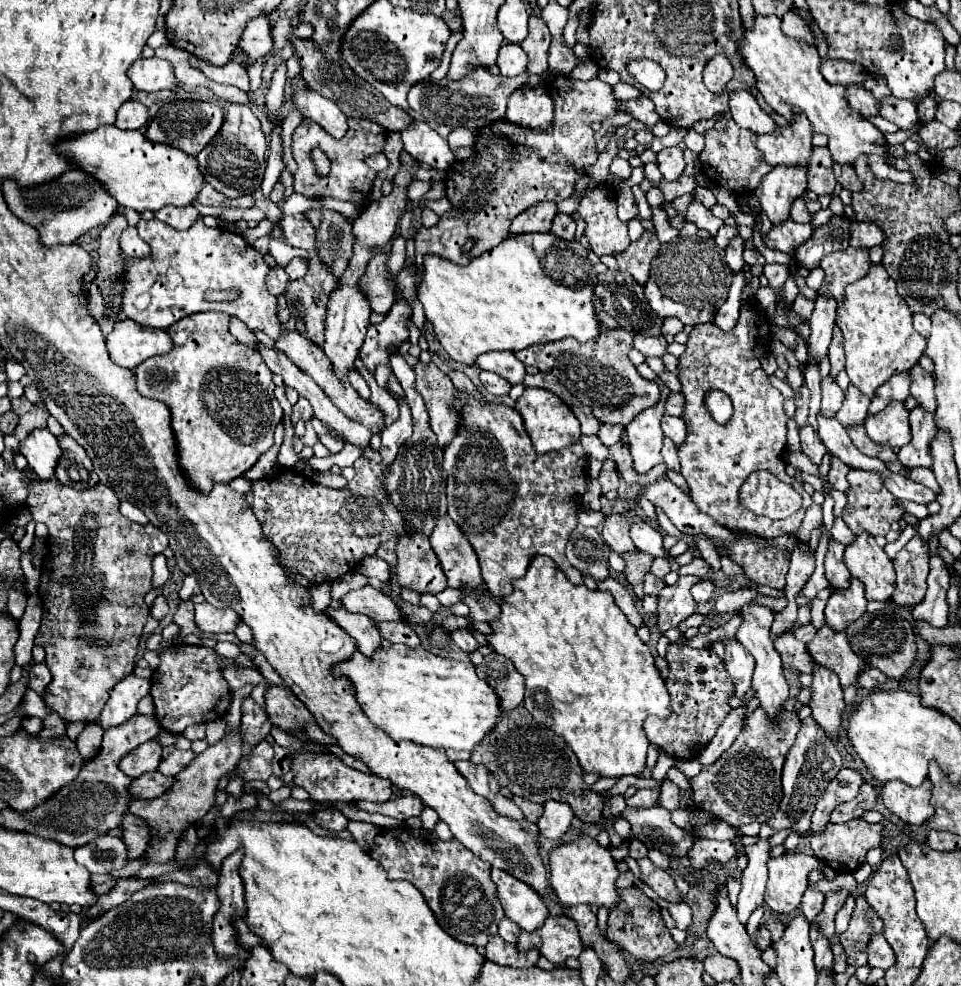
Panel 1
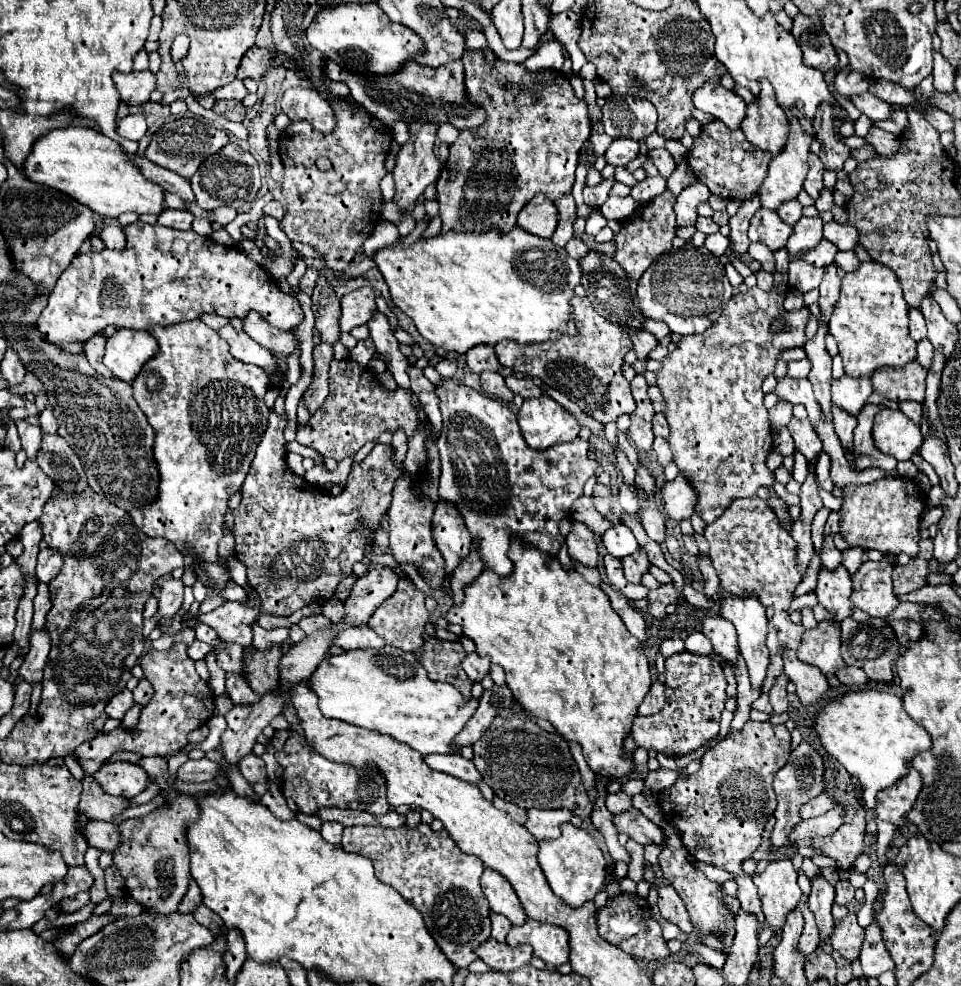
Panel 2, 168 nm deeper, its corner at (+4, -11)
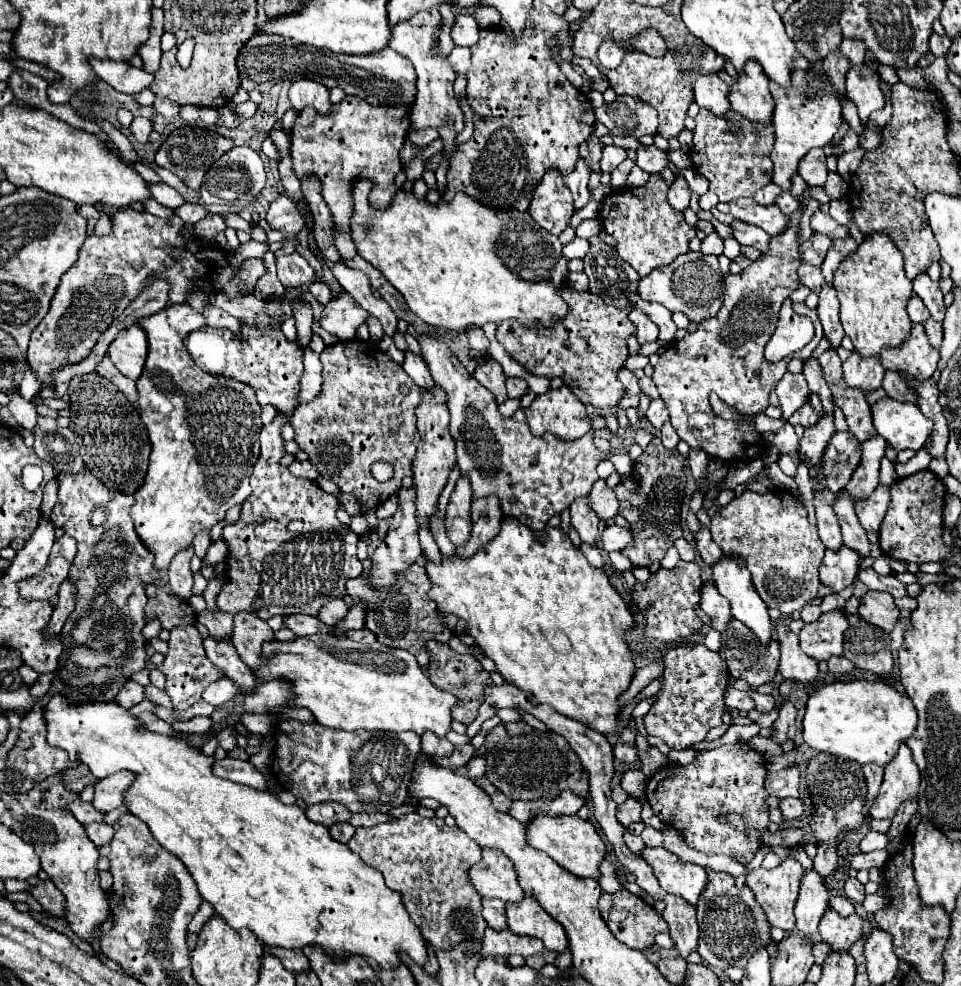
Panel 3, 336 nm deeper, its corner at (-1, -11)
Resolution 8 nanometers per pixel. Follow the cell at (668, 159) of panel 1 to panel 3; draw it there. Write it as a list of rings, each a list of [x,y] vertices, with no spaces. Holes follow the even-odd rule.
[[[654,145],[638,147],[636,157],[638,157],[638,167],[646,173],[660,173],[666,167],[666,161],[668,161],[666,151],[660,151]]]

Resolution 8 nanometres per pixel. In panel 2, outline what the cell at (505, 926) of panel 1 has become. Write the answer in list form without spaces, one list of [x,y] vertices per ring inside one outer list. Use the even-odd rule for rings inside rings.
[[[491,913],[491,927],[493,927],[491,937],[497,939],[497,941],[501,941],[501,943],[505,943],[505,937],[507,937],[507,933],[509,933],[509,929],[511,929],[513,925],[509,923],[507,917],[497,915],[497,913]]]

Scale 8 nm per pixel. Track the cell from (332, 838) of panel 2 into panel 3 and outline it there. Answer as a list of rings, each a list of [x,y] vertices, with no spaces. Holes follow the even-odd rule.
[[[334,823],[334,825],[330,827],[332,839],[336,839],[336,841],[340,841],[340,843],[348,843],[350,837],[354,835],[354,831],[356,831],[356,827],[352,827],[350,823]]]

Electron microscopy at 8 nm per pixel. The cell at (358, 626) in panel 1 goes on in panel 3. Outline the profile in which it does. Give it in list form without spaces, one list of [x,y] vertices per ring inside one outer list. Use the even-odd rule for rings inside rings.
[[[294,615],[284,619],[284,627],[290,629],[294,635],[312,635],[322,631],[322,621],[312,615]]]

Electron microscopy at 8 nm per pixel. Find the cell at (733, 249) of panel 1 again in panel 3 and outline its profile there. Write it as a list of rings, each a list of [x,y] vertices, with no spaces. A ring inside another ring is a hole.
[[[770,181],[766,187],[762,187],[762,189],[754,195],[754,199],[756,199],[758,203],[762,203],[762,205],[770,205],[770,203],[774,203],[774,199],[776,199],[780,193],[782,193],[782,189],[778,189],[778,185],[774,185],[774,183]]]

